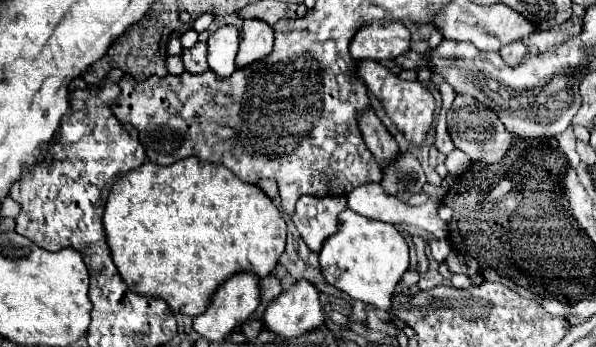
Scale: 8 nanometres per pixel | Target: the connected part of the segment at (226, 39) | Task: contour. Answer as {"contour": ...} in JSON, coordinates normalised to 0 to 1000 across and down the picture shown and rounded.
{"contour":[[[371,75],[347,115],[347,150],[354,161],[351,196],[364,225],[384,225],[394,207],[394,144],[401,127],[401,92],[391,75]]]}

